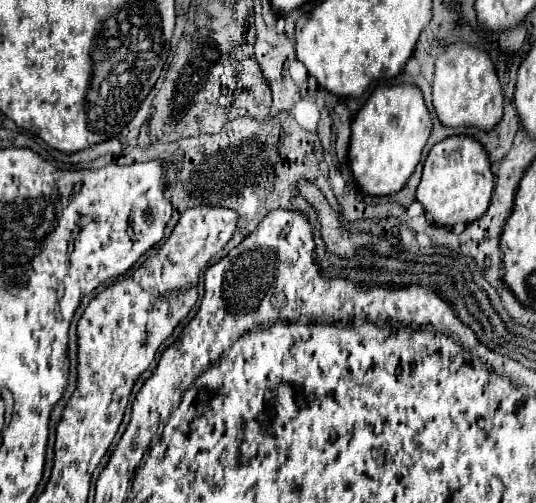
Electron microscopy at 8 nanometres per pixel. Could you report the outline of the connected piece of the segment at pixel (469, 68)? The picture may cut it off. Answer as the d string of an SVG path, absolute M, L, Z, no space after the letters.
M463 40L447 44L435 60L433 106L443 126L475 126L491 130L503 116L503 92L489 54L471 44L463 44Z

